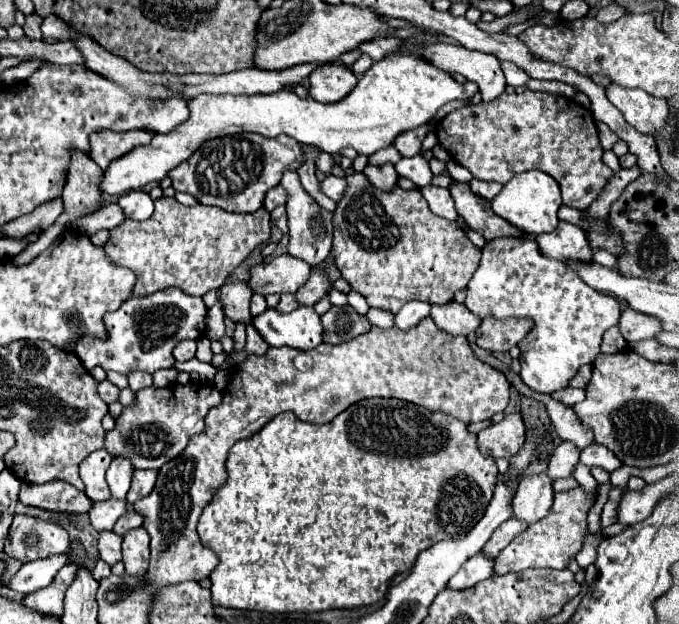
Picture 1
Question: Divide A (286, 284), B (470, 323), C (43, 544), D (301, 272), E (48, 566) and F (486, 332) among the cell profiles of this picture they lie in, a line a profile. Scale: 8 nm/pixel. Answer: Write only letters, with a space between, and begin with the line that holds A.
A D
B
C
E
F

